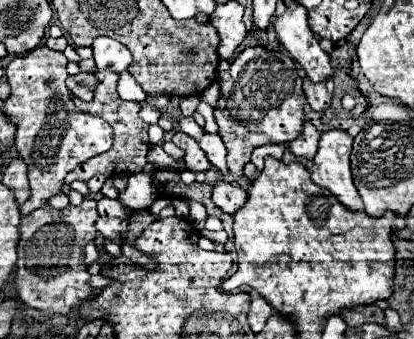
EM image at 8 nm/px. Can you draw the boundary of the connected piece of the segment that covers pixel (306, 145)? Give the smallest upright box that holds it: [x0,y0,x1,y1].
[289,122,319,158]

